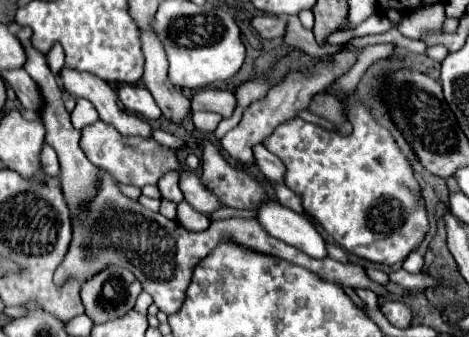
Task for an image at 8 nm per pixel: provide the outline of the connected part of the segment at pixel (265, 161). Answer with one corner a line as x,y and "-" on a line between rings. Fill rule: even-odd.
264,145
256,147
254,155
256,155
256,165
258,165
258,169
262,171
262,175
264,175
268,181
284,183
284,175
286,175
284,163
282,163
276,155
272,155

